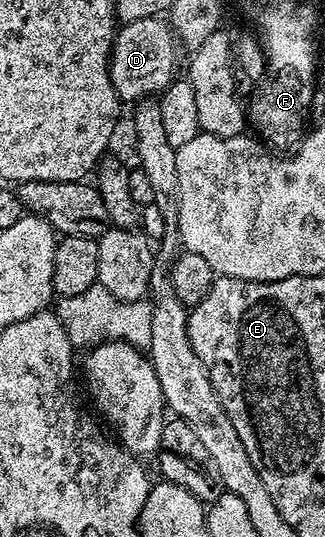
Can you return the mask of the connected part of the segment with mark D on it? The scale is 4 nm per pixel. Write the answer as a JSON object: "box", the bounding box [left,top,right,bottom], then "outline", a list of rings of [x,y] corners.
{"box":[108,18,178,105],"outline":[[[159,18],[139,19],[123,24],[112,41],[112,57],[108,60],[110,81],[121,104],[132,105],[137,101],[162,93],[177,78],[176,47],[178,40],[171,26]]]}

